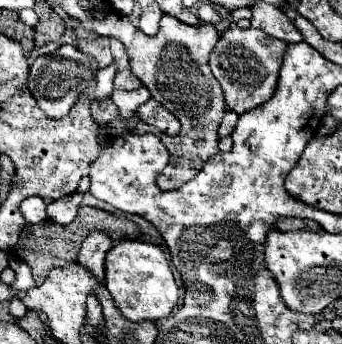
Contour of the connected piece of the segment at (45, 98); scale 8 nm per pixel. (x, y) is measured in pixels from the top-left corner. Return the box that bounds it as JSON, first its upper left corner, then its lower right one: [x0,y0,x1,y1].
[28,45,98,119]

